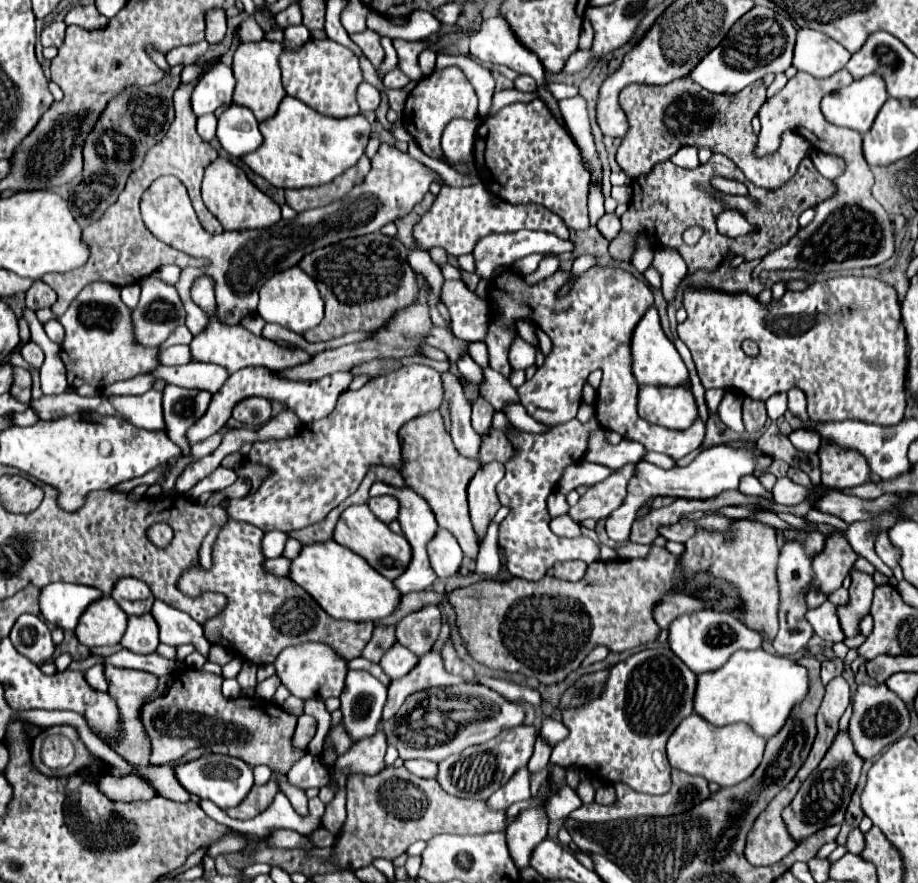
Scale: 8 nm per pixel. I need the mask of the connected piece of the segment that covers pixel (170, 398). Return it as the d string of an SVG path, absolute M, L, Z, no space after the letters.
M167 384L163 390L163 414L167 424L169 438L187 452L187 440L185 432L187 428L205 414L209 406L211 394L195 388L183 388L177 384Z

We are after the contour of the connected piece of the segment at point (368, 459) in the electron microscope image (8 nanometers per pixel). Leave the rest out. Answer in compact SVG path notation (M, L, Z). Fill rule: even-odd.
M409 364L391 374L371 378L359 390L347 390L339 396L339 402L331 416L311 422L303 426L295 436L283 440L265 440L253 442L247 460L251 464L259 464L271 470L271 474L261 482L261 486L253 494L245 494L237 500L227 500L227 512L231 518L239 522L249 522L263 532L271 530L297 530L323 520L335 506L339 506L347 496L351 496L359 484L363 482L365 474L371 466L389 466L389 468L403 468L403 452L399 444L399 428L409 422L413 416L421 416L423 412L439 408L443 402L443 386L441 376L437 370L425 364Z

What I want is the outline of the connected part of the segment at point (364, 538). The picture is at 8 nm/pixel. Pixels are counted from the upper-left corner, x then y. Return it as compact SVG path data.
M367 504L363 506L349 506L337 526L335 526L335 534L333 534L333 540L347 546L349 550L353 550L355 554L359 554L361 558L365 558L377 572L381 572L383 576L387 576L389 580L395 580L399 578L407 564L411 562L411 546L409 542L405 540L405 536L399 536L395 532L391 532L391 528L387 524L383 524L369 508Z

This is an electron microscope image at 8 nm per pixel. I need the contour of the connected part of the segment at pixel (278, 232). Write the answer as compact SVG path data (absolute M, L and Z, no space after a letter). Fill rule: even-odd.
M381 144L371 160L371 172L359 186L355 186L345 198L337 202L301 212L291 222L279 220L277 224L263 230L233 230L233 232L225 230L213 236L203 230L189 202L185 186L175 176L161 176L145 190L141 198L141 214L147 228L161 242L167 242L169 246L183 250L191 256L209 260L209 266L205 268L181 270L181 278L175 286L185 304L187 314L185 325L193 334L199 334L207 326L205 324L207 316L189 298L189 282L193 282L199 274L207 273L215 280L215 294L221 320L227 320L229 324L239 324L245 316L257 310L257 294L259 288L265 284L267 276L273 276L275 272L299 264L299 260L305 254L317 250L319 246L333 244L349 236L353 238L381 230L385 224L407 216L429 192L429 184L433 180L441 182L433 170L421 166L407 152L401 152L389 144Z

